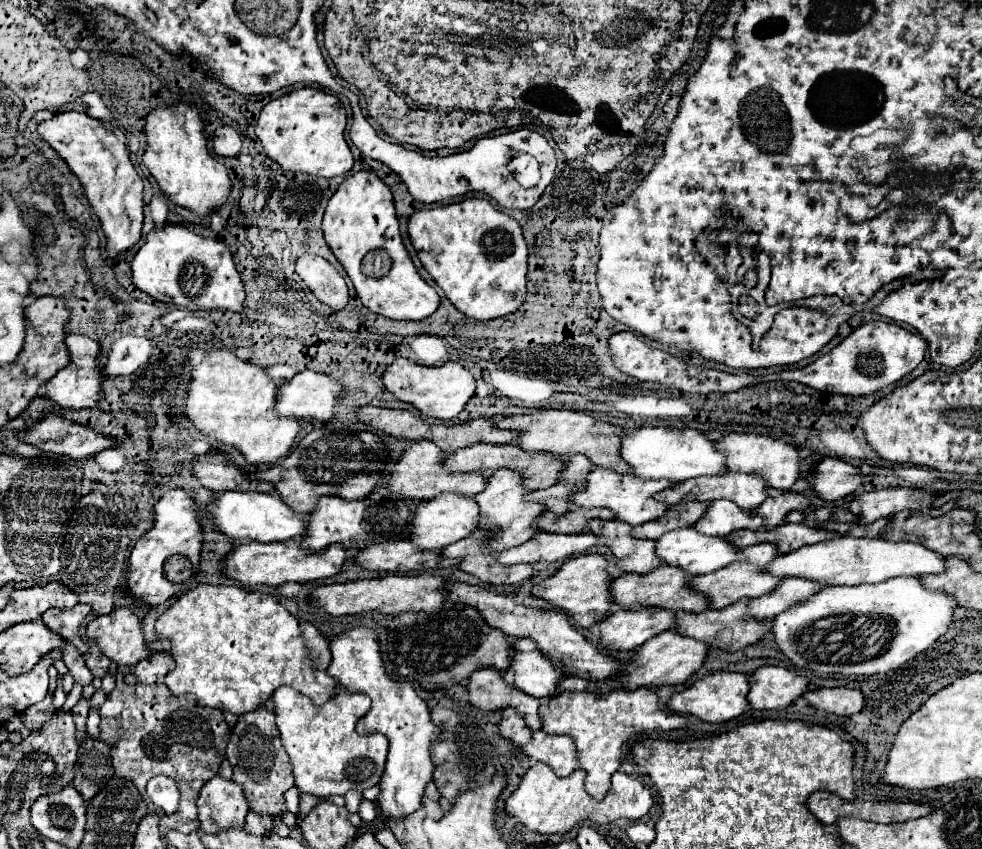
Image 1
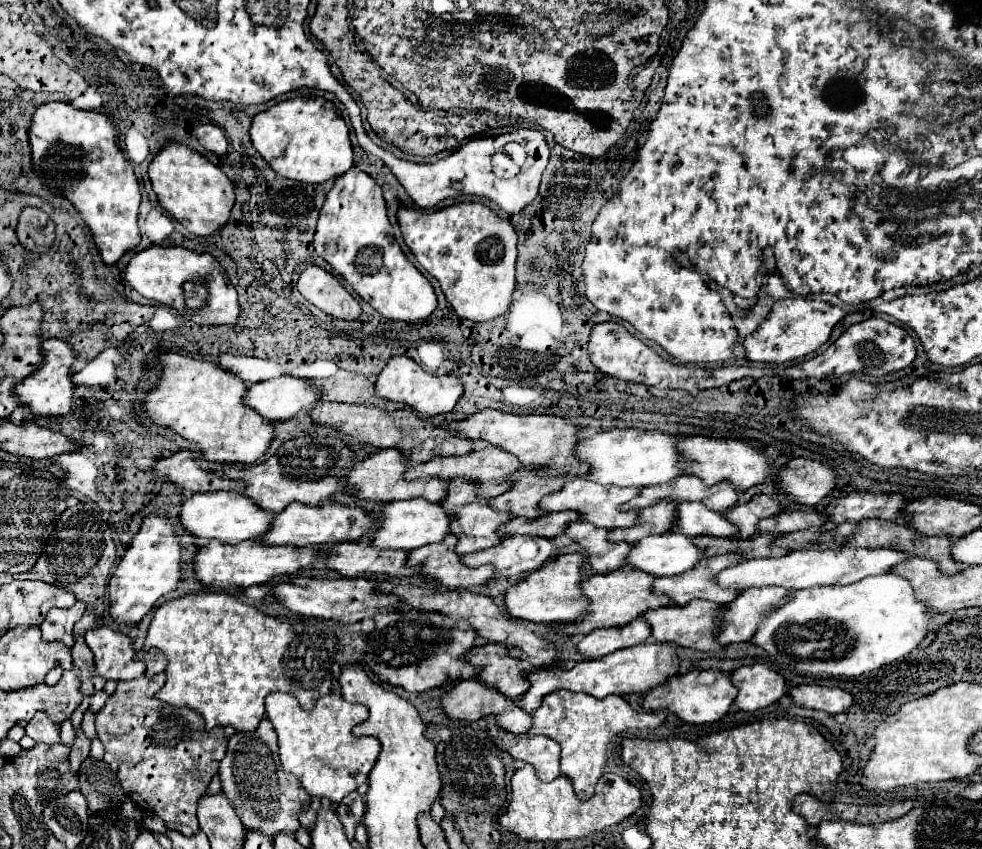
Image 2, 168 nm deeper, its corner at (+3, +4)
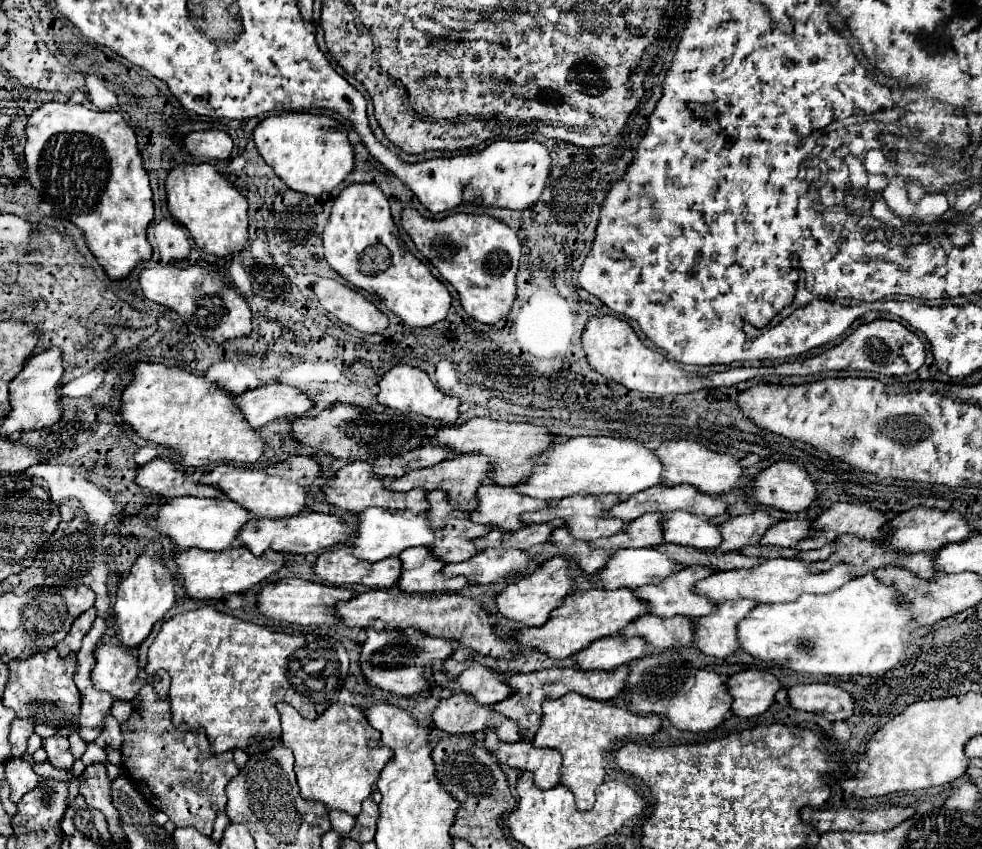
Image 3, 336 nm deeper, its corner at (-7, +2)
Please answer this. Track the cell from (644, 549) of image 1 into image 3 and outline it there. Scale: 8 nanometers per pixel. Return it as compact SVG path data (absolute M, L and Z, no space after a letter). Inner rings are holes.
M566 526L556 528L552 532L550 542L562 546L564 554L574 558L584 574L598 574L602 570L602 566L606 566L610 560L610 552L600 550L600 548L592 548L588 542L572 538L572 534L568 534Z

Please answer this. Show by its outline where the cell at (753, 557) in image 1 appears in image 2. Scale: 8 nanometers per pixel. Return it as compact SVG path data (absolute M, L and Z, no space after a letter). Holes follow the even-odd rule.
M722 554L722 556L710 556L708 560L702 558L694 568L666 578L656 578L652 584L654 594L664 594L670 598L670 604L674 606L686 606L690 600L710 600L718 606L728 604L738 596L738 590L724 590L714 584L714 576L740 562L740 554Z

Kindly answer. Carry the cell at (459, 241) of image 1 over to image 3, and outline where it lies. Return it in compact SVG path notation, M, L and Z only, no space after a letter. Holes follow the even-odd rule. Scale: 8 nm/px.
M404 208L402 226L416 248L456 288L468 316L482 324L496 324L508 316L516 300L516 272L520 262L520 240L510 226L488 214L464 212L432 220L414 208Z

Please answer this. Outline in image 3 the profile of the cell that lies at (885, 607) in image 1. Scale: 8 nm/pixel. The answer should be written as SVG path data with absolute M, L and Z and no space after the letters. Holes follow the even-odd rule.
M872 572L854 578L830 594L802 594L794 602L758 604L740 624L738 640L748 654L782 664L802 674L834 674L834 676L872 676L892 670L904 660L908 644L904 634L912 624L912 604L894 586L880 582Z

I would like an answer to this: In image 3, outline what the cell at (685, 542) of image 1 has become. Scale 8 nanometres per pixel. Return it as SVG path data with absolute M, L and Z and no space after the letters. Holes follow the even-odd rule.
M624 548L612 554L612 560L604 566L598 578L602 580L600 588L640 588L646 584L656 584L678 570L682 570L682 566L656 548Z

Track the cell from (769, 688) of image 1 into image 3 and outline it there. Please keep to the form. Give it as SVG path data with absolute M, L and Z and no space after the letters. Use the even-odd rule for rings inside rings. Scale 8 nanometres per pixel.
M742 670L726 682L734 702L732 712L736 716L756 716L766 712L774 704L776 692L782 688L776 676L766 670Z

